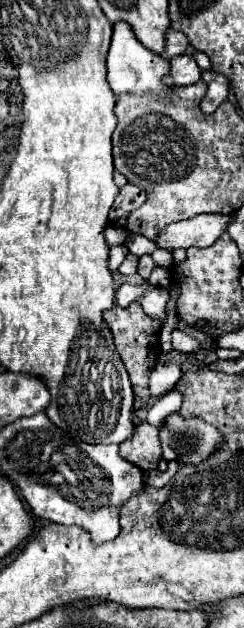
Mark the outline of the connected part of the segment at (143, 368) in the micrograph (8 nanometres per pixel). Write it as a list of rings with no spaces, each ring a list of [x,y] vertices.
[[[133,302],[129,304],[125,310],[107,310],[103,314],[103,320],[105,324],[109,326],[111,334],[113,334],[113,342],[115,342],[115,348],[119,350],[119,356],[129,372],[129,378],[131,378],[131,384],[133,384],[133,394],[135,394],[135,410],[147,406],[151,394],[149,394],[149,374],[151,370],[155,368],[157,364],[157,358],[161,354],[161,348],[159,348],[159,324],[155,324],[155,320],[151,320],[141,304]]]

